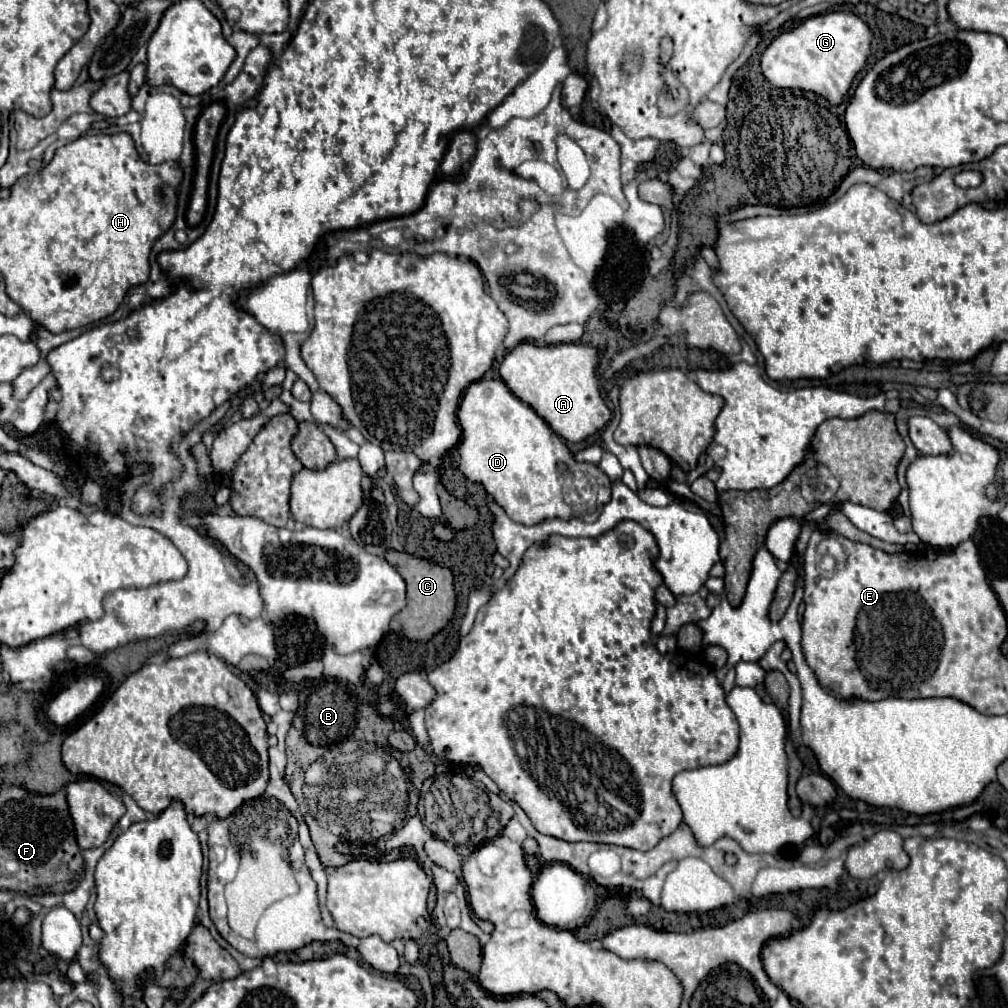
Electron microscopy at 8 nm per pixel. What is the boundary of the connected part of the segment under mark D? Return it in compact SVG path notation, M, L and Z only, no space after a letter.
M483 379L471 383L461 399L459 425L463 429L463 441L459 447L459 469L469 481L481 483L485 491L495 499L497 505L517 523L541 523L541 519L571 519L579 517L563 501L563 465L575 463L573 455L567 451L563 439L521 399L517 399L501 379Z

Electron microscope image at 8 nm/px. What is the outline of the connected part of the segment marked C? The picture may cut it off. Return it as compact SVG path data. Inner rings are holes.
M387 551L385 559L389 565L397 569L397 573L405 579L407 583L407 605L403 611L397 613L395 621L397 625L391 623L393 631L399 633L401 637L407 637L409 641L417 643L427 643L435 633L439 633L453 617L455 611L455 589L453 589L453 573L449 569L441 569L439 565L411 557L407 553L399 551Z

